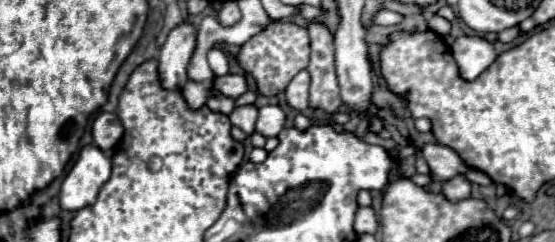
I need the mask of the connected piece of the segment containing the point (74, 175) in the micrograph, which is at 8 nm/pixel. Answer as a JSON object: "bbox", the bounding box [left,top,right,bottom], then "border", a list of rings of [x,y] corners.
{"bbox":[59,145,111,211],"border":[[[85,145],[71,171],[65,175],[59,203],[65,211],[79,211],[97,199],[99,189],[111,175],[111,159],[95,145]]]}

